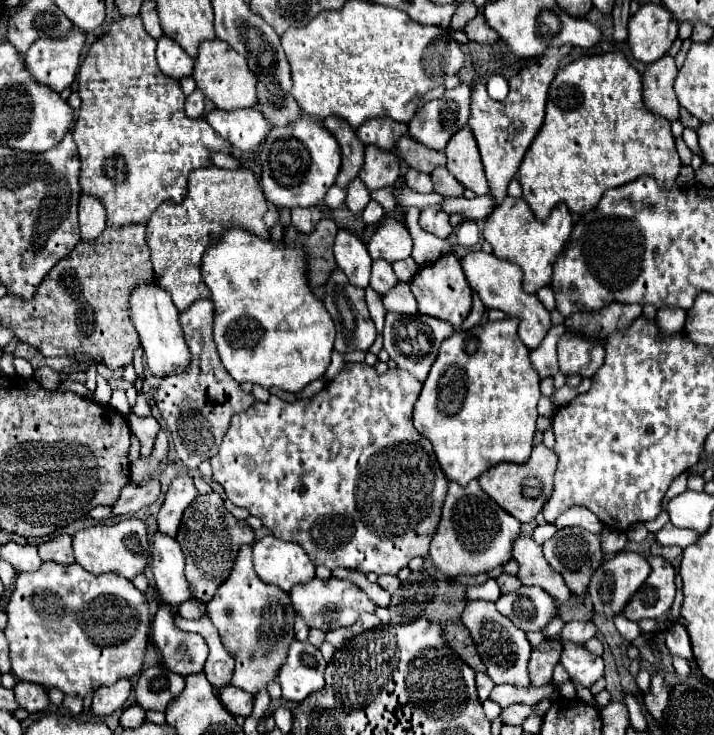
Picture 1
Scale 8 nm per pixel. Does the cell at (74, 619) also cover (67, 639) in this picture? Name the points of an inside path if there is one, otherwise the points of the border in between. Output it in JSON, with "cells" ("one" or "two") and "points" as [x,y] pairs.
{"cells":"one","points":[[74,631]]}

